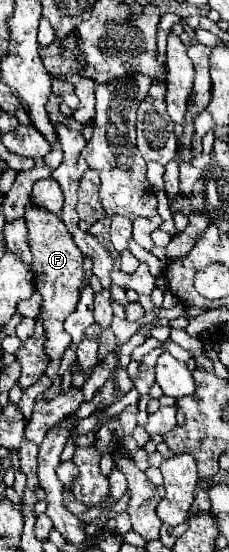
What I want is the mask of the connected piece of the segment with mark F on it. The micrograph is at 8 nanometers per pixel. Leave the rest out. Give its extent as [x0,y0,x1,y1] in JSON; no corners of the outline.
[25,204,85,400]

